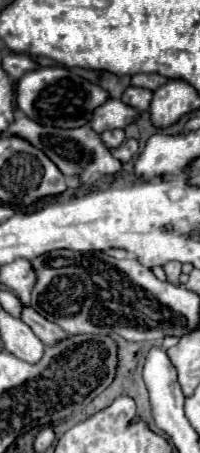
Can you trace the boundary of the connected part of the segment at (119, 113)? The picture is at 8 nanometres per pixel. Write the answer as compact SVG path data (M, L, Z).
M109 99L105 101L105 105L99 105L93 111L93 121L89 121L89 127L95 133L103 133L107 129L125 129L129 123L133 123L137 119L137 109L123 105L119 99Z

